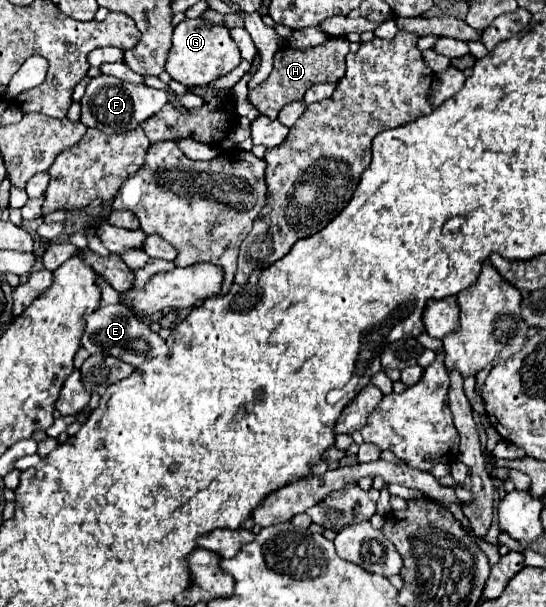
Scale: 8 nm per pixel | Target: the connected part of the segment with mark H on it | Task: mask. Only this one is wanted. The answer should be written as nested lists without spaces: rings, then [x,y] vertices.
[[[331,38],[325,44],[309,50],[293,50],[281,46],[281,50],[275,54],[275,64],[273,72],[269,78],[259,84],[257,88],[249,90],[249,100],[251,104],[267,118],[275,120],[277,114],[281,112],[283,106],[289,102],[297,102],[303,98],[303,94],[319,82],[337,82],[345,74],[345,56],[349,52],[349,42],[347,38]]]

